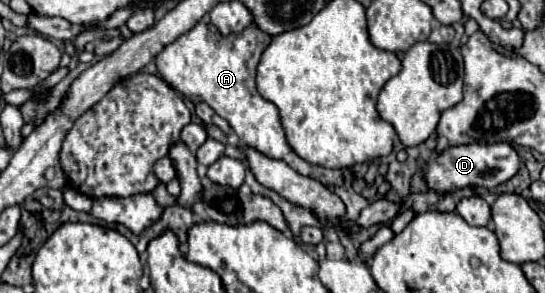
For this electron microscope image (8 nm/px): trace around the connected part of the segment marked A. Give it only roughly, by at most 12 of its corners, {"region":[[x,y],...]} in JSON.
{"region":[[199,21],[157,57],[161,77],[207,103],[249,145],[323,185],[343,171],[301,159],[255,89],[271,37]]}

